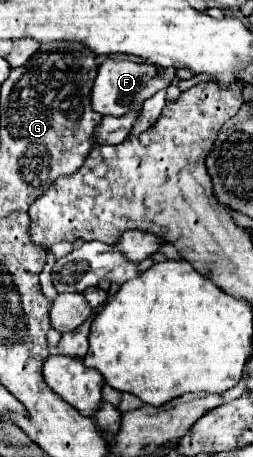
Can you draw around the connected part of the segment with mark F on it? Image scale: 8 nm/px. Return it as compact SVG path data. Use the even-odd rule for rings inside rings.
M106 58L98 68L98 76L92 86L92 108L106 116L122 116L132 106L144 104L144 100L152 98L156 92L168 88L174 80L174 68L158 68L146 62L130 62L130 60L112 60Z

